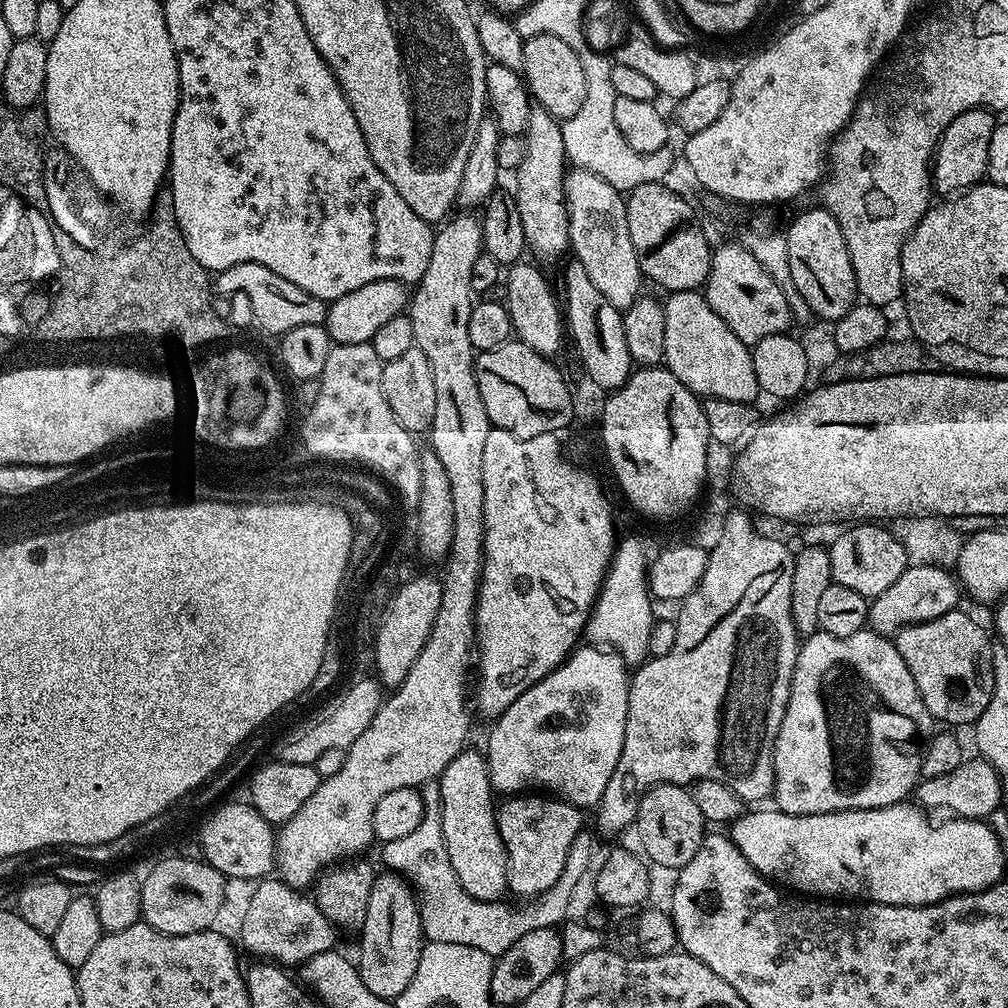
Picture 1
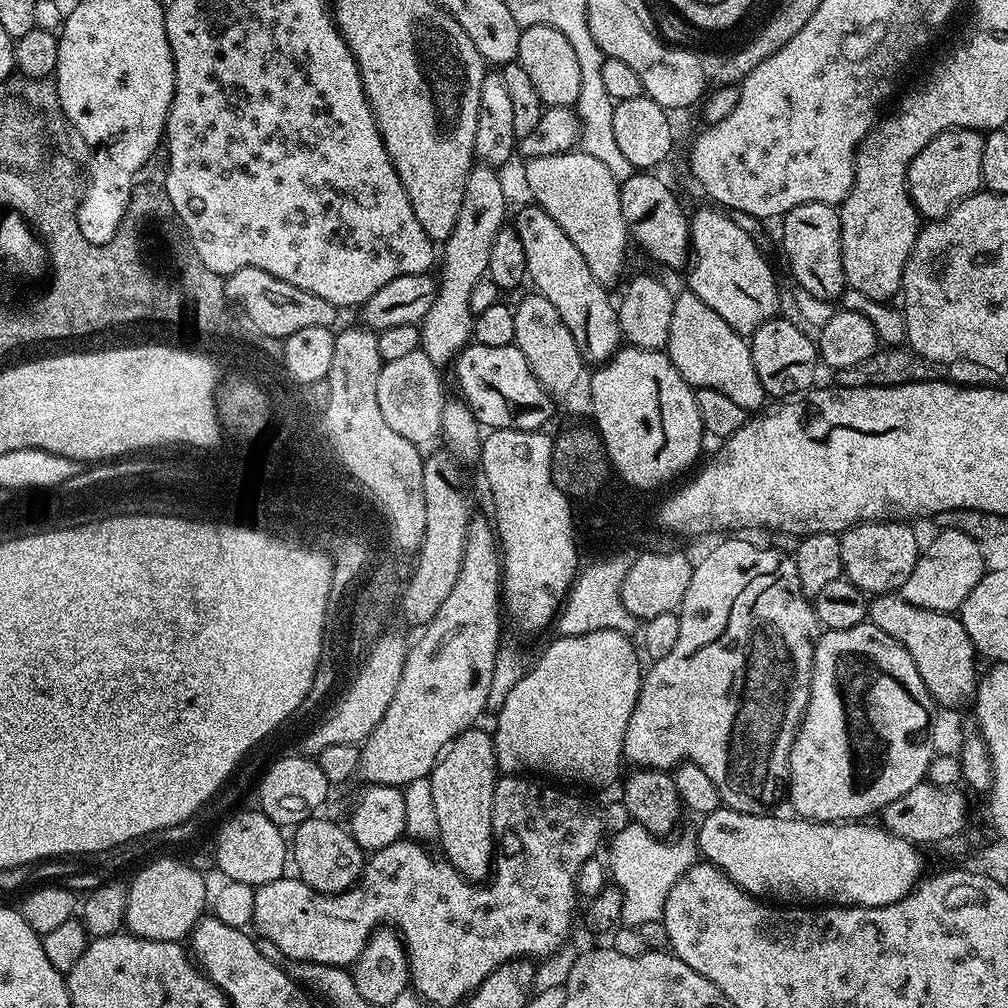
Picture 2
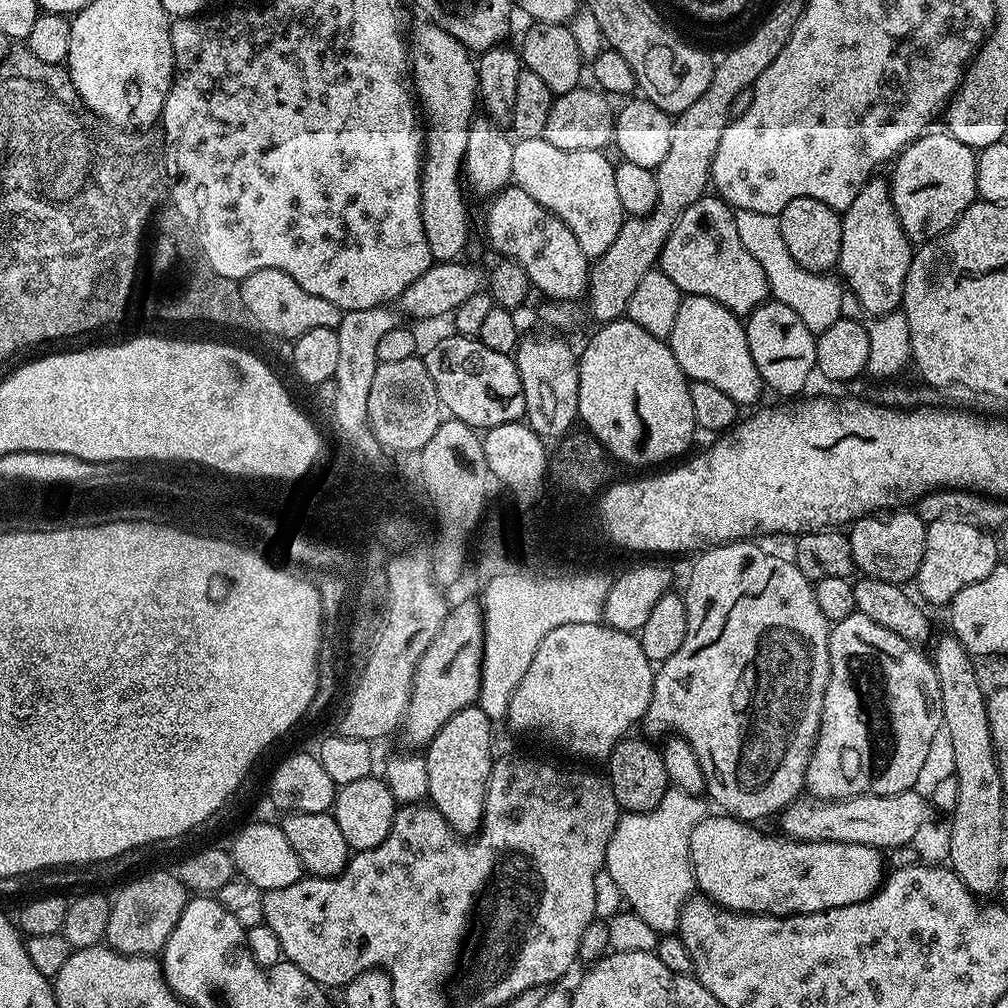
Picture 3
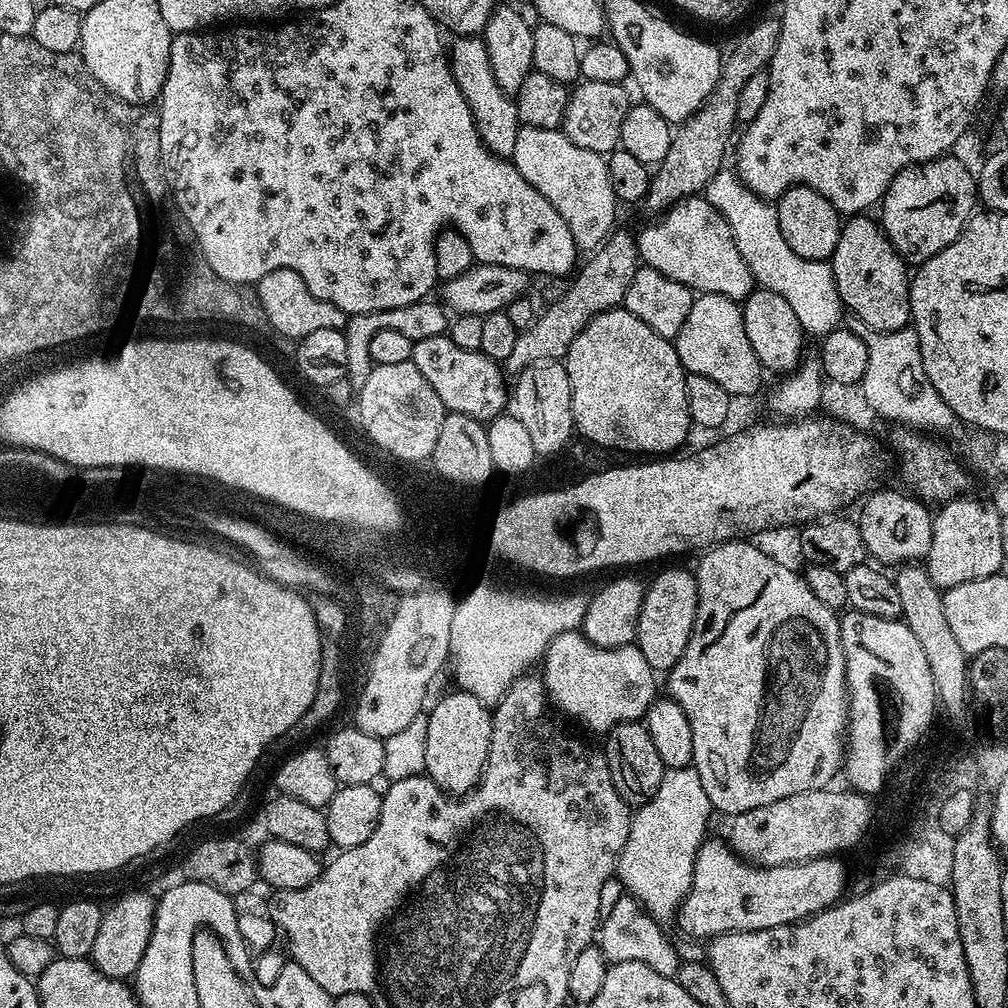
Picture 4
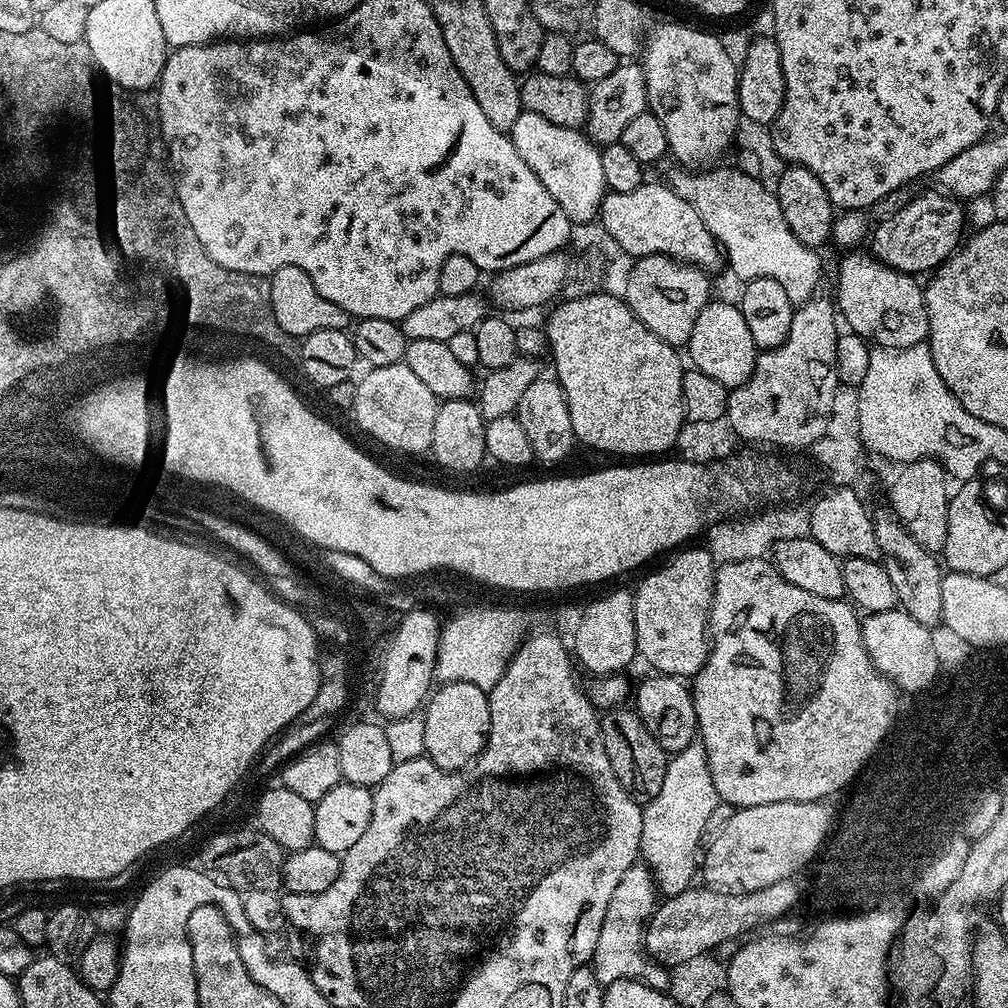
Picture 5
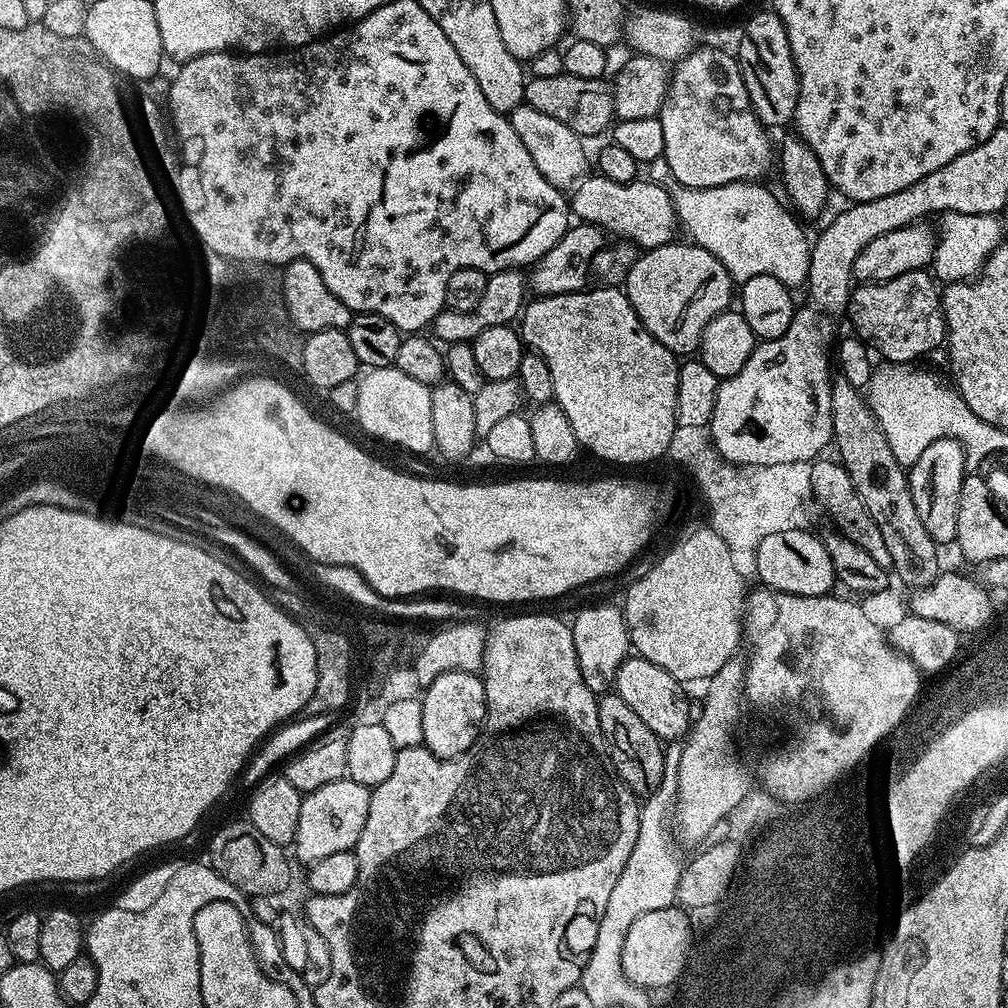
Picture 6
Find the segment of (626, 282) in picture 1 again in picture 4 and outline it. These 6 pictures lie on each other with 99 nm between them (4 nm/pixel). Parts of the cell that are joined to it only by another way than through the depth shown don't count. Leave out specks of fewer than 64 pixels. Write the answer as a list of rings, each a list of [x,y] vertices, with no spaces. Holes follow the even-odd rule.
[[[521,127],[510,159],[518,174],[522,174],[522,178],[526,178],[526,182],[530,182],[530,186],[562,214],[562,222],[570,226],[577,249],[595,250],[612,235],[617,227],[618,201],[610,186],[607,159],[601,153],[574,146],[563,131],[555,128]]]

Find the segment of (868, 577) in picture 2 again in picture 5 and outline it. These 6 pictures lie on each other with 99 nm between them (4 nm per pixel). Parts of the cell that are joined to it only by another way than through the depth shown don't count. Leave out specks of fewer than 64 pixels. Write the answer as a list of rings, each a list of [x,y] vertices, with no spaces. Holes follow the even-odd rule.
[[[925,458],[913,464],[905,464],[900,473],[892,480],[892,489],[888,492],[887,503],[893,512],[906,526],[906,530],[927,552],[940,554],[946,542],[946,526],[948,525],[948,502],[950,499],[950,477],[938,460]]]

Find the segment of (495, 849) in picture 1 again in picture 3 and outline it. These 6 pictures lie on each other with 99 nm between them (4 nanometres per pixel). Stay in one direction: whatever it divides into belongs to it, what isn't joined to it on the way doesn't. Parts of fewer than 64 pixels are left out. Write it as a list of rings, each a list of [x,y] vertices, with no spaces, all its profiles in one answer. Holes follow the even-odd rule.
[[[478,706],[458,710],[438,730],[423,753],[426,775],[430,777],[427,799],[437,808],[446,822],[459,835],[468,838],[480,831],[484,818],[484,803],[488,793],[488,779],[492,773],[492,728],[494,721],[486,718]]]

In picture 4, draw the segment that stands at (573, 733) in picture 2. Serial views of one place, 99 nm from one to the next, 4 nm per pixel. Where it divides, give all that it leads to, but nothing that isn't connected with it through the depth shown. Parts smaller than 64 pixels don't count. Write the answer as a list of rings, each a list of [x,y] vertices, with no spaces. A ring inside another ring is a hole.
[[[583,631],[563,632],[548,643],[543,664],[542,679],[549,701],[599,734],[607,734],[619,724],[639,721],[658,696],[657,673],[642,658],[642,650],[635,643],[621,648],[599,648],[584,637]]]

